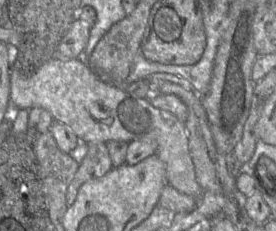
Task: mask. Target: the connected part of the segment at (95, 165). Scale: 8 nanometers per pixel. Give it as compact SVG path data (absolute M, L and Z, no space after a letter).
M89 142L88 150L80 163L66 192L68 206L76 200L80 187L87 181L99 178L108 173L113 167L106 143Z

